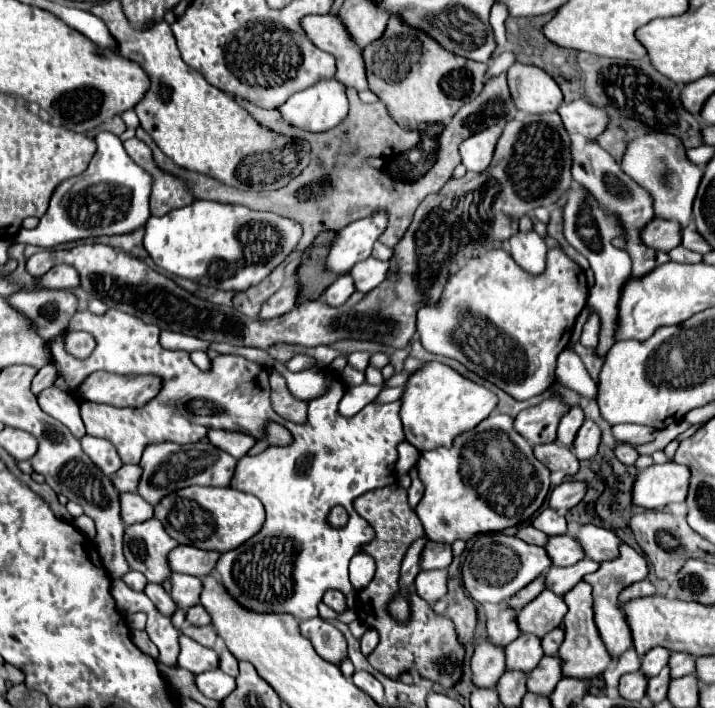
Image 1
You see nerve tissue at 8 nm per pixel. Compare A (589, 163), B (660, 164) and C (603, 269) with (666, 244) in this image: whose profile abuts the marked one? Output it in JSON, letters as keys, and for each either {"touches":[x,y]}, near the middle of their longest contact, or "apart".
{"A":{"touches":[644,242]},"B":{"touches":[669,220]},"C":"apart"}

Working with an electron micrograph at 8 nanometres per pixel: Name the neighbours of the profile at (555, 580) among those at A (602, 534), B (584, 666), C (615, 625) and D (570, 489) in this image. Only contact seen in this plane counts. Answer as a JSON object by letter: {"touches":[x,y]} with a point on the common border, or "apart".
{"A":{"touches":[592,559]},"B":{"touches":[572,588]},"C":{"touches":[592,572]},"D":"apart"}

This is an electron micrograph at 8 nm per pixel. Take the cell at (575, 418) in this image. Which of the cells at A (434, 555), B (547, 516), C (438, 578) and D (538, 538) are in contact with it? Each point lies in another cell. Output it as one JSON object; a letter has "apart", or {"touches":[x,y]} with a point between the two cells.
{"A":"apart","B":"apart","C":"apart","D":"apart"}

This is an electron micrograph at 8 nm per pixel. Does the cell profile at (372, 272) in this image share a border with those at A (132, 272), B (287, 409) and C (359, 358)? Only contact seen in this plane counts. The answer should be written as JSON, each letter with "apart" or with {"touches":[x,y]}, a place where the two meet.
{"A":{"touches":[377,285]},"B":"apart","C":"apart"}

